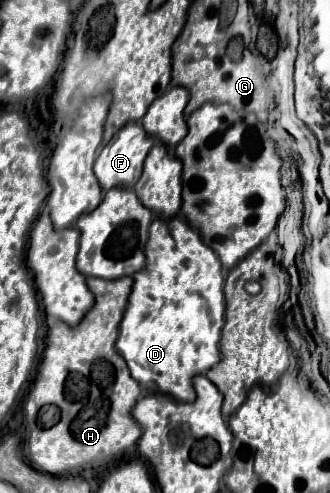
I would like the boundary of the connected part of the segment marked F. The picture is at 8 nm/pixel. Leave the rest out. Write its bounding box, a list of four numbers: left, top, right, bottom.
[95,123,155,191]

